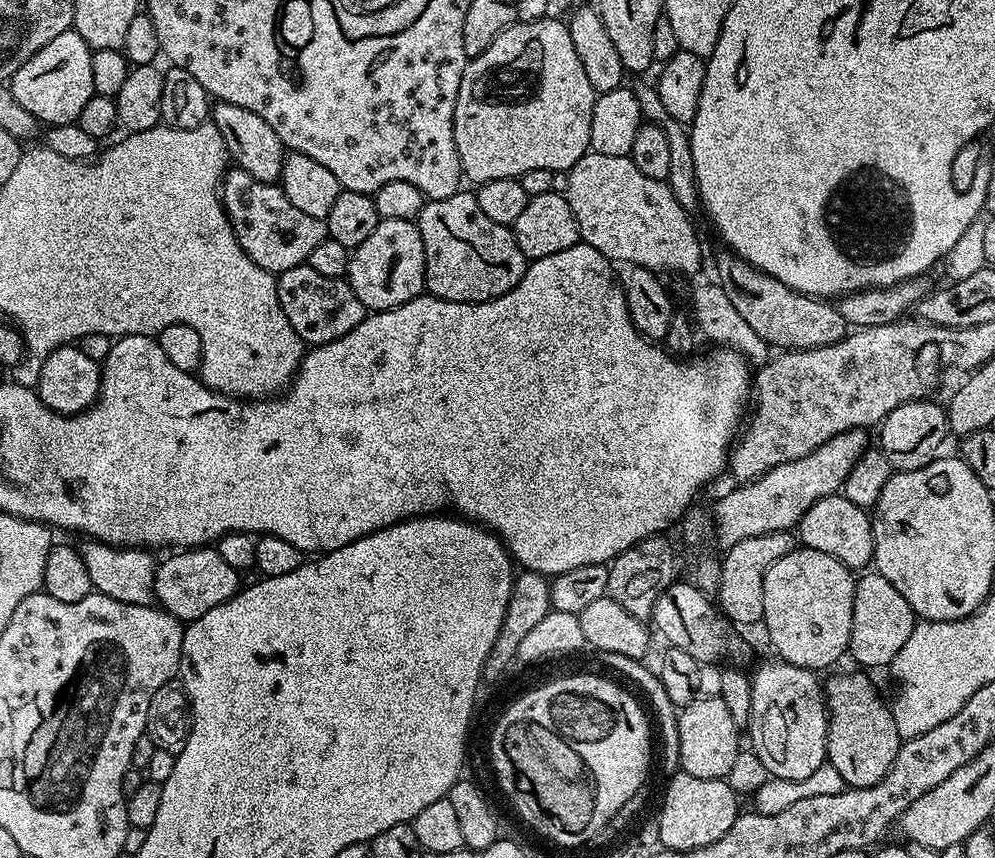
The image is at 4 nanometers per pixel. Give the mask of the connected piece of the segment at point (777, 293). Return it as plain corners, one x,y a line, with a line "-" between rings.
735,254
727,255
722,257
716,264
716,272
720,275
718,283
729,295
735,309
742,314
743,318
746,318
747,325
769,346
775,346
780,350
824,348
827,344
837,344
837,342
844,339
846,321
842,318
839,307
835,303
824,298
805,296
802,292
796,292
792,288
788,288
781,280
775,280
773,276
767,276
766,273
755,268
752,264
747,264
742,257

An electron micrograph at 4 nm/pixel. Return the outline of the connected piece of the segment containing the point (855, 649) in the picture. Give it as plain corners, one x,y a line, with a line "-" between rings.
865,571
857,579
854,590
852,633
848,639
848,652
860,663
857,665
868,670
880,668
883,664
884,667
891,665
898,650
906,646
906,638
910,638
916,623
918,617
912,611
910,602
906,602
906,598
902,598
902,594
894,590
892,583
878,571

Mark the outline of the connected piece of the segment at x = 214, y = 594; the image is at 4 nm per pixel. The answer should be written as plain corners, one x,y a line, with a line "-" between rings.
201,546
191,550
176,550
169,560
156,564
156,587
154,600
164,611
181,622
191,622
202,618
214,606
226,602
236,595
242,587
241,573
234,570
222,558
222,554
210,546

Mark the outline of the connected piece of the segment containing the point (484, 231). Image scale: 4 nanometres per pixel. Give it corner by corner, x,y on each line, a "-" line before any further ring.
458,191
445,200
428,200
418,217
418,227
426,254
424,286
427,295
436,296
440,300
463,304
481,304
493,300
514,290
514,286
518,286
525,270
528,269
529,261
522,254
511,227
492,221
482,211
482,206
478,206
475,195
471,191

